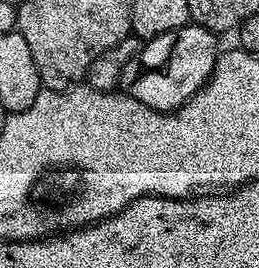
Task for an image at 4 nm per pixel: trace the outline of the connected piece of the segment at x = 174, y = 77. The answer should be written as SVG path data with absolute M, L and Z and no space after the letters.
M193 22L145 41L124 68L121 91L157 112L177 112L207 84L220 55L219 37Z

